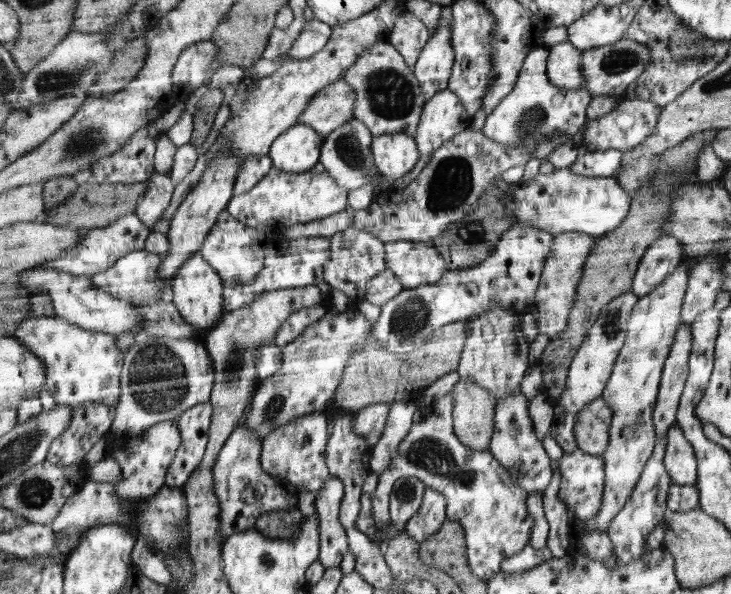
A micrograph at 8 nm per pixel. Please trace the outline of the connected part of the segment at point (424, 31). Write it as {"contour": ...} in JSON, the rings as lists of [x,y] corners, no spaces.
{"contour":[[[404,11],[395,20],[389,42],[399,51],[407,65],[414,68],[420,51],[427,43],[431,32],[414,13]]]}

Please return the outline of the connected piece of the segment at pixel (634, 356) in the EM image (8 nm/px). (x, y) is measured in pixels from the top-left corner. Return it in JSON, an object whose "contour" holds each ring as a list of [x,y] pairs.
{"contour":[[[684,258],[674,269],[672,274],[665,276],[665,279],[651,290],[646,296],[639,298],[638,304],[632,310],[631,319],[627,325],[628,346],[624,346],[624,354],[620,354],[615,362],[615,369],[612,370],[611,379],[603,391],[603,399],[607,402],[612,411],[610,430],[608,436],[610,445],[607,451],[602,454],[605,460],[605,485],[602,495],[602,506],[597,516],[590,520],[582,521],[582,532],[590,529],[601,531],[608,530],[612,520],[618,516],[620,510],[624,509],[631,494],[635,490],[643,470],[646,468],[647,461],[655,451],[658,444],[658,436],[654,423],[654,408],[658,402],[659,388],[662,384],[663,368],[671,347],[675,343],[676,333],[679,325],[682,324],[683,302],[686,298],[687,285],[690,284],[691,264]]]}

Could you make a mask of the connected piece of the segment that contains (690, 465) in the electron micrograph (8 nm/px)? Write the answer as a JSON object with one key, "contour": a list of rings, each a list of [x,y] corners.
{"contour":[[[680,425],[671,426],[667,432],[668,448],[666,462],[672,484],[697,486],[697,460],[690,442],[684,438]]]}

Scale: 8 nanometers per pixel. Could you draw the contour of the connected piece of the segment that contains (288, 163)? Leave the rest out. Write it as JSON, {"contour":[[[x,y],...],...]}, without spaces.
{"contour":[[[298,122],[277,138],[267,155],[282,170],[306,173],[319,161],[324,140],[311,126]]]}

